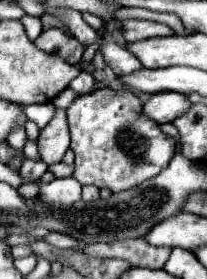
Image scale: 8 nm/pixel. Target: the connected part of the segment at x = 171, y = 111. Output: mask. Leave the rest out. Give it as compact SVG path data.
M159 92L159 94L153 94L145 102L143 114L157 120L157 124L165 124L165 122L173 122L177 116L183 116L189 106L191 106L191 102L187 100L185 94Z

